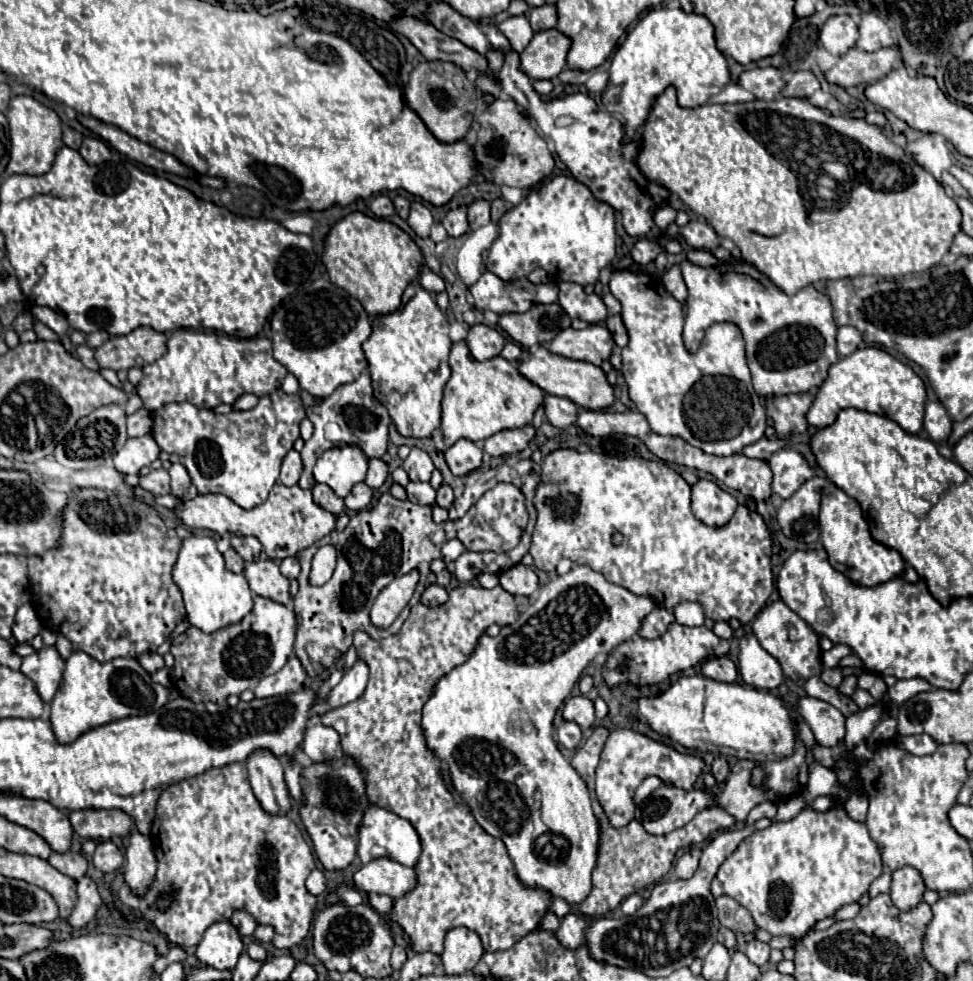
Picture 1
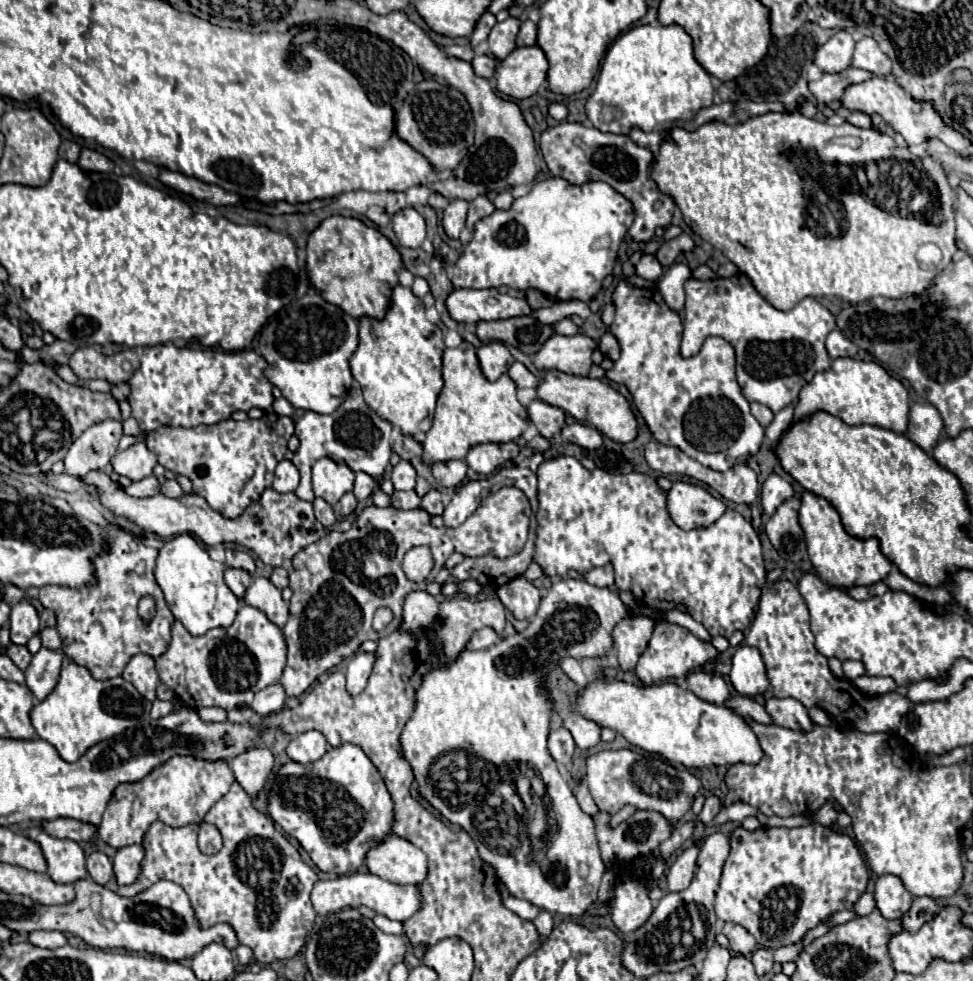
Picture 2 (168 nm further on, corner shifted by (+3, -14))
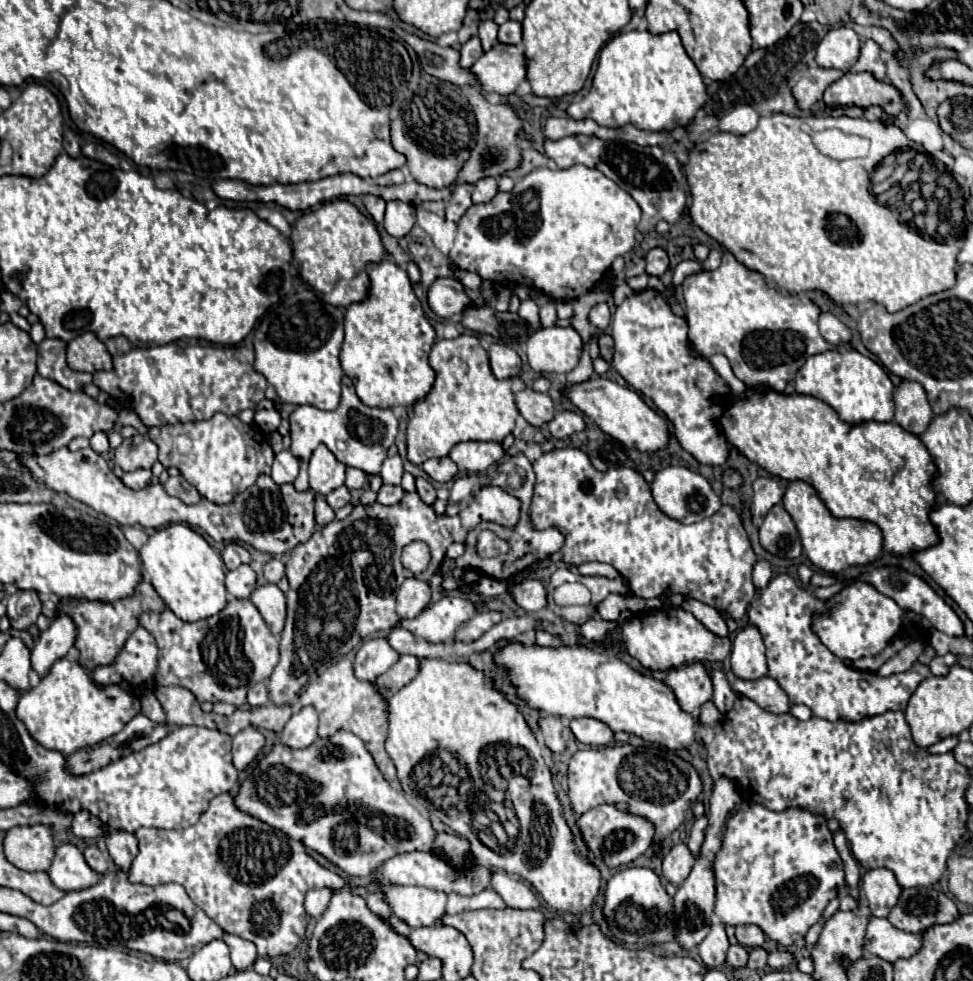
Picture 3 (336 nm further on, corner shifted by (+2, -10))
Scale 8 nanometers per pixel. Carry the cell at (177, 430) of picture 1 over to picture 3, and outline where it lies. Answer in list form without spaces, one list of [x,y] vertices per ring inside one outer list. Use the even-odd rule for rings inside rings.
[[[217,412],[209,420],[181,424],[179,430],[177,424],[149,428],[149,438],[153,438],[153,442],[159,446],[159,462],[165,468],[177,466],[181,476],[213,504],[231,504],[233,498],[251,488],[259,476],[271,474],[271,464],[275,458],[273,448],[269,440],[263,438],[261,430],[257,430],[253,424],[245,424],[237,416],[227,416],[223,412]],[[177,434],[185,434],[189,438],[189,450],[177,450]]]

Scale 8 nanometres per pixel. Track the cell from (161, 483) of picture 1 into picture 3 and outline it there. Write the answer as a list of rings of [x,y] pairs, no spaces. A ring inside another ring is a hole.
[[[135,470],[135,472],[127,472],[121,480],[131,490],[141,490],[141,488],[145,488],[151,482],[151,478],[153,478],[151,470]]]

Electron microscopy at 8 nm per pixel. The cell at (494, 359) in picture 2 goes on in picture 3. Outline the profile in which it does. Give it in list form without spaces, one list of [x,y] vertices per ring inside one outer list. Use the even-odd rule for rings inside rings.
[[[491,344],[489,346],[489,362],[491,370],[497,378],[513,378],[521,374],[521,358],[515,350],[505,344]]]

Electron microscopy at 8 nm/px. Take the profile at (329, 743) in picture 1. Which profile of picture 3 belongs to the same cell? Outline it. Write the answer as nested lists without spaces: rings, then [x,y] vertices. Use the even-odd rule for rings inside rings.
[[[307,706],[301,712],[293,714],[281,732],[281,742],[289,748],[307,748],[317,740],[317,712]]]

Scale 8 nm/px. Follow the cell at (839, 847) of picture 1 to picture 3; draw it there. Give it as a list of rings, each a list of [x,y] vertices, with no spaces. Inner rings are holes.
[[[743,802],[741,810],[729,818],[723,834],[723,848],[715,858],[713,870],[717,880],[715,914],[719,912],[721,922],[725,926],[759,926],[767,938],[781,946],[791,946],[799,938],[805,938],[807,930],[821,918],[829,900],[837,896],[837,890],[847,886],[843,860],[833,844],[833,834],[825,818],[797,808],[773,812],[753,802]]]

